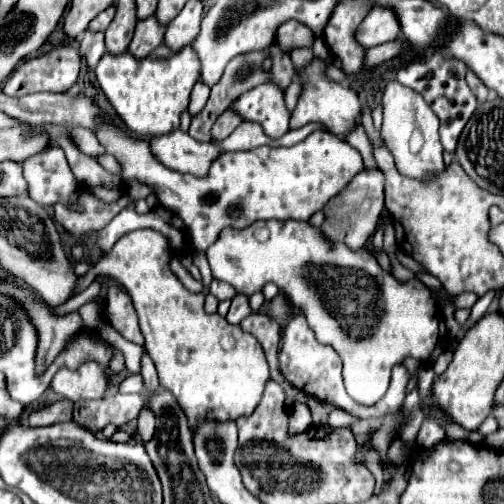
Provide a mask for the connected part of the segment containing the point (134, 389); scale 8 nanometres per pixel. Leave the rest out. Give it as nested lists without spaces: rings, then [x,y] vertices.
[[[128,375],[120,383],[120,393],[142,393],[142,391],[144,391],[144,383],[140,375]]]

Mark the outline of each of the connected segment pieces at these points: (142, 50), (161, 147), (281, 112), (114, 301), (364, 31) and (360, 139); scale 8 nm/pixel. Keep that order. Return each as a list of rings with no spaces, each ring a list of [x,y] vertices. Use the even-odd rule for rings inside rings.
[[[150,15],[136,25],[136,33],[128,49],[132,51],[134,57],[146,57],[164,41],[164,31],[166,31],[166,25],[162,25],[156,19],[156,15]]]
[[[176,129],[174,133],[166,133],[150,139],[152,155],[178,173],[204,175],[208,173],[208,165],[214,161],[220,151],[210,143],[198,143],[188,133]]]
[[[264,83],[248,93],[242,93],[232,103],[232,109],[240,113],[244,121],[260,123],[264,133],[272,139],[280,139],[288,131],[290,113],[284,105],[282,89],[274,83]]]
[[[110,287],[106,295],[108,321],[116,331],[120,331],[128,341],[144,345],[144,335],[138,325],[136,311],[132,309],[132,299],[118,287]]]
[[[380,5],[368,13],[368,17],[356,29],[356,39],[364,47],[376,47],[386,41],[394,41],[400,35],[400,21],[394,9]]]
[[[356,123],[354,129],[344,135],[344,141],[348,141],[354,149],[360,151],[360,155],[364,159],[364,167],[376,167],[376,163],[372,161],[372,153],[370,153],[370,141],[368,141],[368,135],[366,135],[362,123]]]

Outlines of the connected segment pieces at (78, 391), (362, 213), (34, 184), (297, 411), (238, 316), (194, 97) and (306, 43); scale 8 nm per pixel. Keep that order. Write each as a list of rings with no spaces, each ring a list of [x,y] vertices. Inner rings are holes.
[[[84,363],[78,371],[60,369],[50,383],[50,389],[70,401],[84,401],[84,399],[100,399],[106,391],[106,377],[104,367],[96,363]]]
[[[362,169],[328,205],[324,207],[324,235],[334,241],[348,243],[350,249],[360,249],[366,245],[370,235],[376,231],[380,213],[384,211],[384,173],[382,169]]]
[[[50,145],[48,149],[28,157],[28,161],[22,161],[22,167],[28,193],[36,203],[44,207],[52,207],[56,203],[76,207],[78,183],[60,147]]]
[[[304,403],[292,405],[290,411],[288,411],[288,421],[290,421],[290,429],[288,431],[292,435],[310,429],[312,427],[312,413],[310,413],[308,405],[304,405]]]
[[[236,293],[236,295],[232,297],[232,305],[230,305],[230,311],[228,311],[226,319],[228,319],[230,323],[238,325],[238,323],[240,323],[244,317],[248,317],[250,313],[252,313],[252,309],[250,309],[248,297],[246,297],[244,293]]]
[[[198,80],[193,87],[190,102],[188,106],[188,111],[191,116],[198,114],[205,106],[211,89],[206,86],[201,80]]]
[[[284,21],[278,27],[278,43],[280,43],[282,51],[286,51],[286,53],[292,47],[312,47],[314,33],[298,21]]]

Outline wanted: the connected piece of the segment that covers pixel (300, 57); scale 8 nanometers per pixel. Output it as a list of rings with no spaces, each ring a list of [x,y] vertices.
[[[292,49],[292,51],[290,51],[290,57],[294,59],[296,69],[300,69],[300,67],[304,67],[304,65],[310,61],[312,51],[310,51],[310,49]]]

